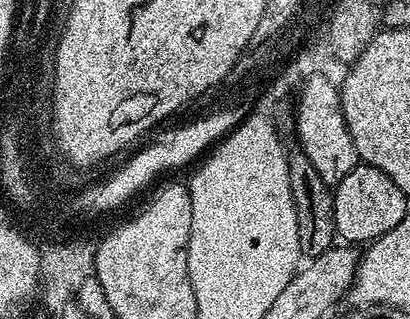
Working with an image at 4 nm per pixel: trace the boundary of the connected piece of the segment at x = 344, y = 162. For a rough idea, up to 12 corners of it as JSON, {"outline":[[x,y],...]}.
{"outline":[[320,73],[297,96],[301,149],[334,189],[361,160],[339,88]]}

